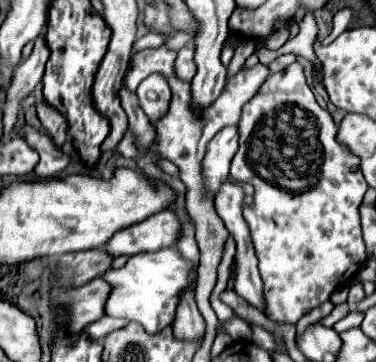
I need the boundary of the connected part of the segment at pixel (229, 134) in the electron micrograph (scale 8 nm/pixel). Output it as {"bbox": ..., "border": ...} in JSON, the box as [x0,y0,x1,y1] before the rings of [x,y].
{"bbox":[202,125,238,195],"border":[[[230,125],[224,127],[210,143],[208,143],[208,153],[202,163],[204,179],[208,191],[214,195],[220,189],[220,183],[230,175],[230,161],[238,149],[238,127]]]}

